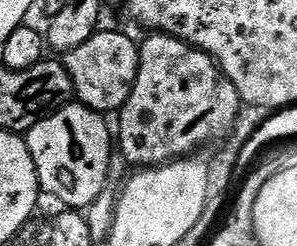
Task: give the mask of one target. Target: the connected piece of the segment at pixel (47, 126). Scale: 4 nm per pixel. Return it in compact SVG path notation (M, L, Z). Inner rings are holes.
M74 101L67 107L60 107L52 115L40 119L27 133L29 152L37 166L37 176L41 182L41 190L46 196L61 202L65 209L86 209L103 192L107 181L108 167L111 157L115 153L115 139L111 134L111 127L105 124L106 116L99 111L92 111L89 107Z

